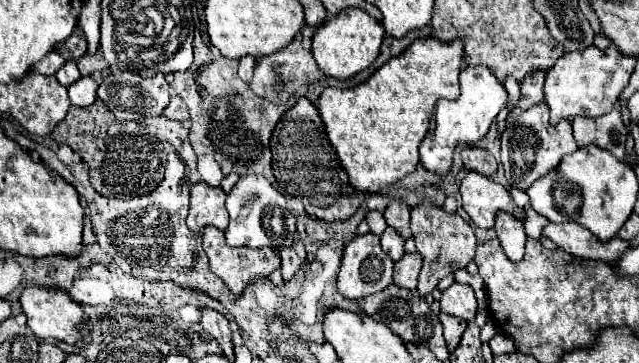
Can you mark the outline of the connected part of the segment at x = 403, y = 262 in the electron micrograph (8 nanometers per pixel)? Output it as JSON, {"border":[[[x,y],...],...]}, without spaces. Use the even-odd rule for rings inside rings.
{"border":[[[404,254],[394,264],[394,284],[408,290],[416,288],[420,268],[422,268],[422,258],[418,254]]]}

